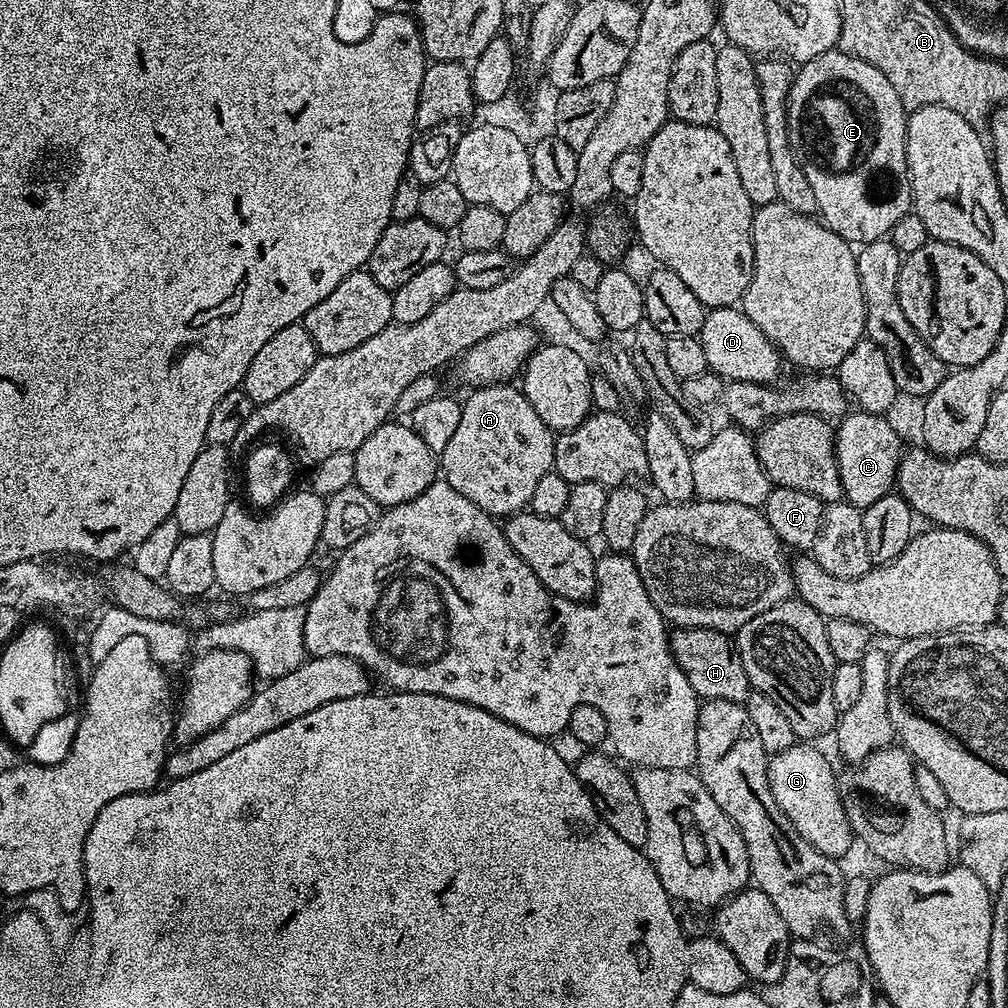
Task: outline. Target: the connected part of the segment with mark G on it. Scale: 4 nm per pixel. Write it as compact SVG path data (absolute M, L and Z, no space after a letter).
M797 742L794 746L790 746L790 750L782 750L769 759L770 790L774 794L774 802L778 802L778 806L782 810L782 814L786 814L786 818L790 818L790 822L796 827L798 834L802 834L802 838L806 838L806 842L810 842L810 846L814 846L814 850L833 858L839 858L845 854L847 847L852 842L852 827L840 801L837 769L832 769L831 762L818 749L812 747L816 746L808 742Z

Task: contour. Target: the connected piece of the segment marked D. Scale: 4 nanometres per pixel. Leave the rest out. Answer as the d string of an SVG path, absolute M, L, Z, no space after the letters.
M739 307L705 311L698 339L702 342L709 369L725 381L772 384L781 379L782 357L779 350L768 341L766 334L762 334L762 330L758 330L758 326L754 326L754 322L750 322L750 318L746 318Z

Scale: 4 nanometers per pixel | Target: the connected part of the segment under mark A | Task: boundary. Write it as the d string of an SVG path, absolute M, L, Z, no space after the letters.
M506 383L471 389L460 406L462 422L458 422L446 450L438 453L442 479L493 518L507 518L525 511L538 481L553 471L556 463L552 429L538 418L523 391L512 387Z

